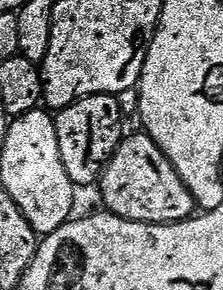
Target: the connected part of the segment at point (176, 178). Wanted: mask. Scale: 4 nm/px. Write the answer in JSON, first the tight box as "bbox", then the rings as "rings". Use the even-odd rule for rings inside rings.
{"bbox":[98,131,198,225],"rings":[[[139,131],[133,135],[125,136],[116,148],[112,160],[104,169],[104,176],[98,182],[99,189],[104,193],[104,206],[107,212],[118,215],[122,219],[131,221],[144,221],[148,225],[173,225],[176,221],[187,221],[197,212],[198,206],[191,190],[182,179],[176,168],[170,163],[170,159],[158,147],[154,138],[147,132]]]}

